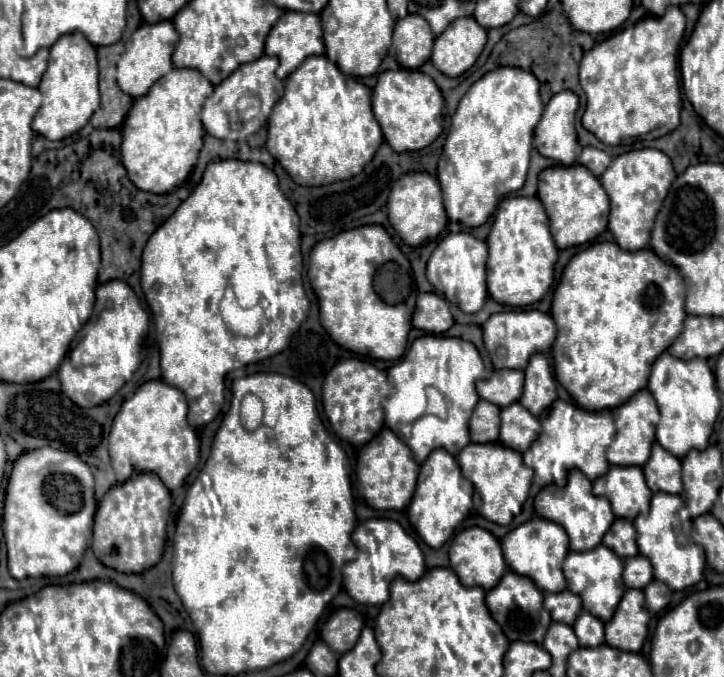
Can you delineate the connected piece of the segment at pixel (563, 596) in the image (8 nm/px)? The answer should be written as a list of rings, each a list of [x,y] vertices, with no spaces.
[[[563,590],[563,592],[547,592],[545,594],[545,608],[551,612],[551,618],[561,624],[573,624],[577,614],[581,612],[581,598],[577,594]]]

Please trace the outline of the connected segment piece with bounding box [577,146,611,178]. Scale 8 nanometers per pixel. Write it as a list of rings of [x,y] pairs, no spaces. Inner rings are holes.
[[[585,146],[585,148],[581,150],[581,154],[577,156],[577,162],[583,164],[583,166],[587,166],[587,168],[599,178],[599,176],[605,172],[605,168],[609,166],[611,156],[609,156],[607,152],[603,152],[603,150],[593,148],[593,146]]]

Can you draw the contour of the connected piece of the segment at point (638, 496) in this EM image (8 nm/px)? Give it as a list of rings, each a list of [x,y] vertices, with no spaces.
[[[611,466],[607,474],[593,480],[593,492],[609,498],[613,514],[617,514],[617,518],[627,518],[627,520],[633,520],[637,514],[647,512],[649,498],[653,496],[653,492],[645,486],[645,476],[639,466]]]

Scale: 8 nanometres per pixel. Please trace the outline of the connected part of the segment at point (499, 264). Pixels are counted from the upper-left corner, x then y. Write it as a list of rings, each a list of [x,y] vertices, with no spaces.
[[[503,198],[497,206],[491,232],[487,236],[487,290],[493,300],[507,306],[529,306],[539,302],[553,284],[557,246],[549,232],[549,220],[539,198]]]

